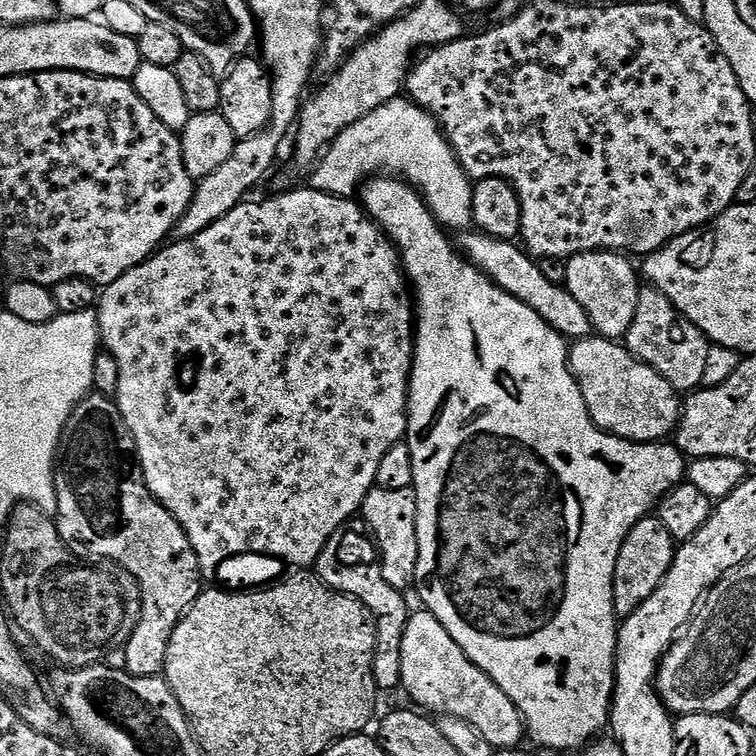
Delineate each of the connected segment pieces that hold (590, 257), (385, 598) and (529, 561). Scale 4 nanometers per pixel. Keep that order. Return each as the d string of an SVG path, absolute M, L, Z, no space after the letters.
M606 251L583 252L567 261L563 285L570 294L574 294L578 306L586 310L593 333L603 336L605 340L623 341L630 330L630 322L634 322L634 314L638 314L642 280L637 265L635 268L631 262L627 255Z
M329 546L318 554L314 572L324 583L336 592L345 592L355 600L361 600L372 611L376 619L376 657L372 673L377 689L381 693L392 692L401 687L402 678L402 638L408 625L409 610L404 601L404 593L399 592L390 582L386 582L383 567L379 563L366 566L346 566L339 560L335 547Z
M381 174L369 179L363 185L362 196L363 192L364 200L362 199L362 207L364 211L375 220L376 225L396 245L396 251L400 253L400 262L404 269L407 283L414 293L414 339L416 345L414 346L414 354L412 355L412 377L408 379L408 434L406 443L410 450L410 458L414 462L412 487L415 488L416 497L418 498L418 546L420 547L420 553L418 554L418 574L416 578L420 597L422 598L425 609L431 612L434 618L438 618L438 622L442 622L442 626L446 626L450 638L454 638L454 642L458 642L460 649L511 698L514 706L520 711L521 716L526 721L526 732L529 737L533 736L544 748L583 749L585 745L595 741L603 733L600 732L603 728L605 731L609 727L610 717L612 715L612 691L616 685L616 633L618 631L618 617L616 607L614 606L614 570L618 562L618 554L622 550L622 542L626 542L626 538L630 534L632 527L639 520L645 519L651 513L648 511L651 508L653 511L659 505L661 498L671 488L675 488L677 484L685 479L686 457L676 447L675 443L672 442L638 444L635 440L623 440L621 436L610 436L608 433L600 431L590 418L588 407L582 398L582 390L578 386L576 379L572 376L572 370L568 366L569 341L552 329L538 314L534 314L534 310L530 310L530 306L526 306L526 302L518 302L518 298L514 298L506 290L499 288L485 272L475 268L465 258L464 253L460 251L459 247L453 241L452 244L448 241L449 233L436 221L435 216L432 215L432 211L428 209L428 204L424 201L423 196L407 180Z

